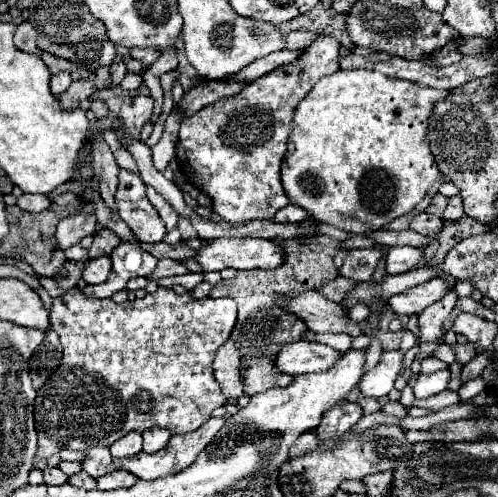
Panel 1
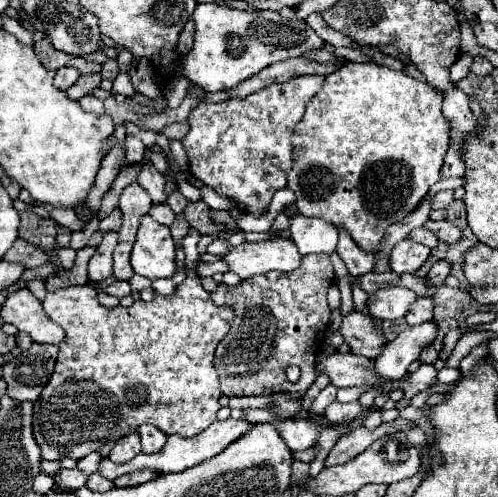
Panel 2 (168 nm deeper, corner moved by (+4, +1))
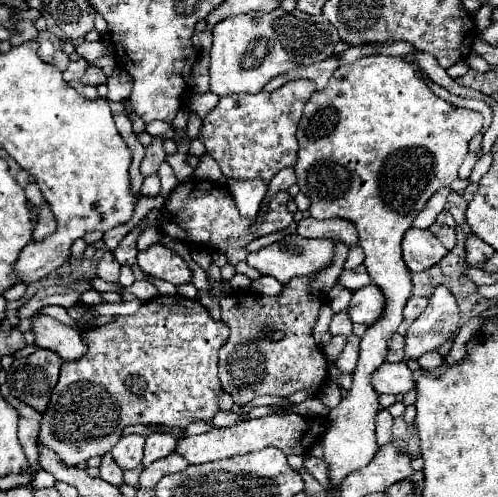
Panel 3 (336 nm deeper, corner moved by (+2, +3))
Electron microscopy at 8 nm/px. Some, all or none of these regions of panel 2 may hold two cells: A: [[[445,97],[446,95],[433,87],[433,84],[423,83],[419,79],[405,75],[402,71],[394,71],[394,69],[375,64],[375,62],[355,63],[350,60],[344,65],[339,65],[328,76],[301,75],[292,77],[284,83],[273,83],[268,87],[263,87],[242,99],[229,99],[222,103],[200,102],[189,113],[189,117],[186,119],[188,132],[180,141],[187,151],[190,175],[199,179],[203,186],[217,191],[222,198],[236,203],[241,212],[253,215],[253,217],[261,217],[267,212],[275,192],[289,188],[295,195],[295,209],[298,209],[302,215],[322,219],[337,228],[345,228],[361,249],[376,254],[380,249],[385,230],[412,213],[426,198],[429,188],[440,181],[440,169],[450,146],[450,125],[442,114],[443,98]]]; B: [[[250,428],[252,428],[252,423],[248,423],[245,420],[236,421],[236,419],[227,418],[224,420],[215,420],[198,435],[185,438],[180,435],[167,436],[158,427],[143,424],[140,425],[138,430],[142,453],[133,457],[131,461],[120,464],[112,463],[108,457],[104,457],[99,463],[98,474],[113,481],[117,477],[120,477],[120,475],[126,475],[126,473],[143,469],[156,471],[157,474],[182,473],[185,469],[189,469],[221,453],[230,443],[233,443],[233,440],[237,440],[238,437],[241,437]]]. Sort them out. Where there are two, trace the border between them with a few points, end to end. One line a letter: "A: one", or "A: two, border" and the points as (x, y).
A: two, border (326, 76), (321, 88), (306, 103), (292, 132), (287, 187)
B: two, border (168, 436), (159, 450), (142, 453)

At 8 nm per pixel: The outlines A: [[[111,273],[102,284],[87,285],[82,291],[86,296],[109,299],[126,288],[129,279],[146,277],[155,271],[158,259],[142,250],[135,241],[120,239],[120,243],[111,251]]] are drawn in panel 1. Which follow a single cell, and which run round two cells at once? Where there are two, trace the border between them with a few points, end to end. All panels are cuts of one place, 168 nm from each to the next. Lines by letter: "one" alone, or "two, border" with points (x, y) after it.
A: one

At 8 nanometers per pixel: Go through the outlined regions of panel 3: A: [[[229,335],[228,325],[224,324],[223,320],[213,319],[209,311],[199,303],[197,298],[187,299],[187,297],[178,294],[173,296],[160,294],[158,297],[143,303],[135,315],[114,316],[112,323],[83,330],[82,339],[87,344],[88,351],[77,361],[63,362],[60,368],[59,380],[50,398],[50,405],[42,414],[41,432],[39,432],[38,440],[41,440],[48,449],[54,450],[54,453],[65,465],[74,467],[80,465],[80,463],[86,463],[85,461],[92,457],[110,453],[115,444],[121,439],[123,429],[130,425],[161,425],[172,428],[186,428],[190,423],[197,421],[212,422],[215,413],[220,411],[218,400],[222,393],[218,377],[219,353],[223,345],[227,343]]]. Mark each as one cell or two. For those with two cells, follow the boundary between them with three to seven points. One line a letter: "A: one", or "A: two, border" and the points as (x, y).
A: one

